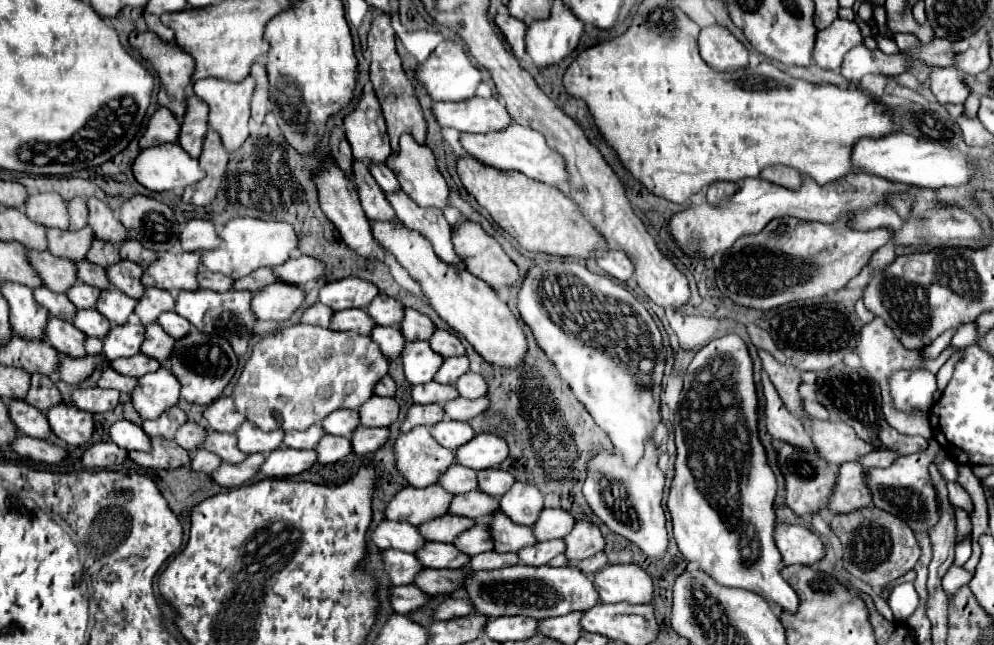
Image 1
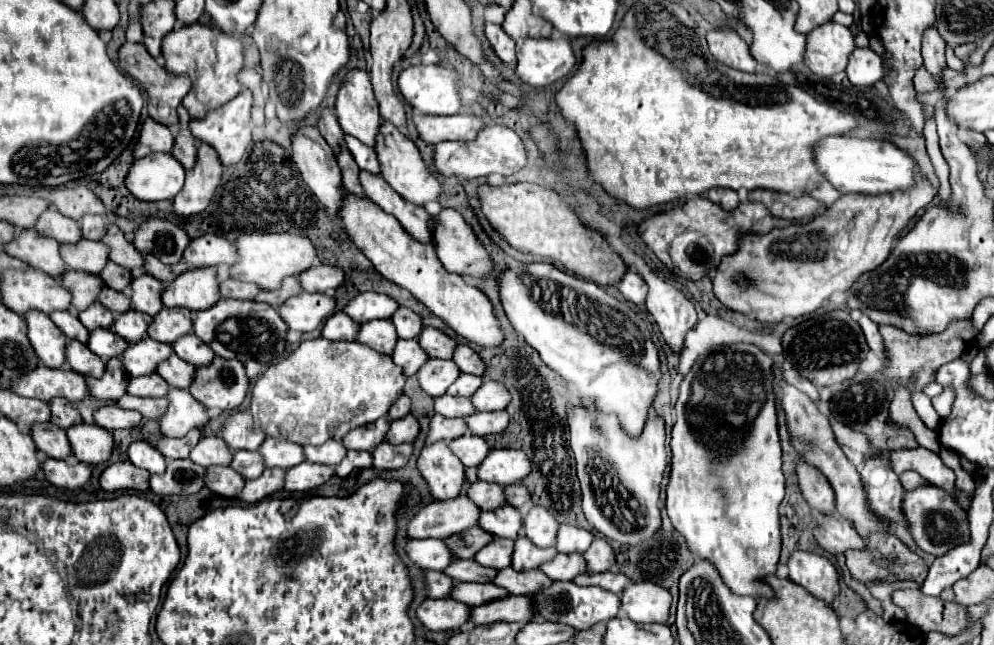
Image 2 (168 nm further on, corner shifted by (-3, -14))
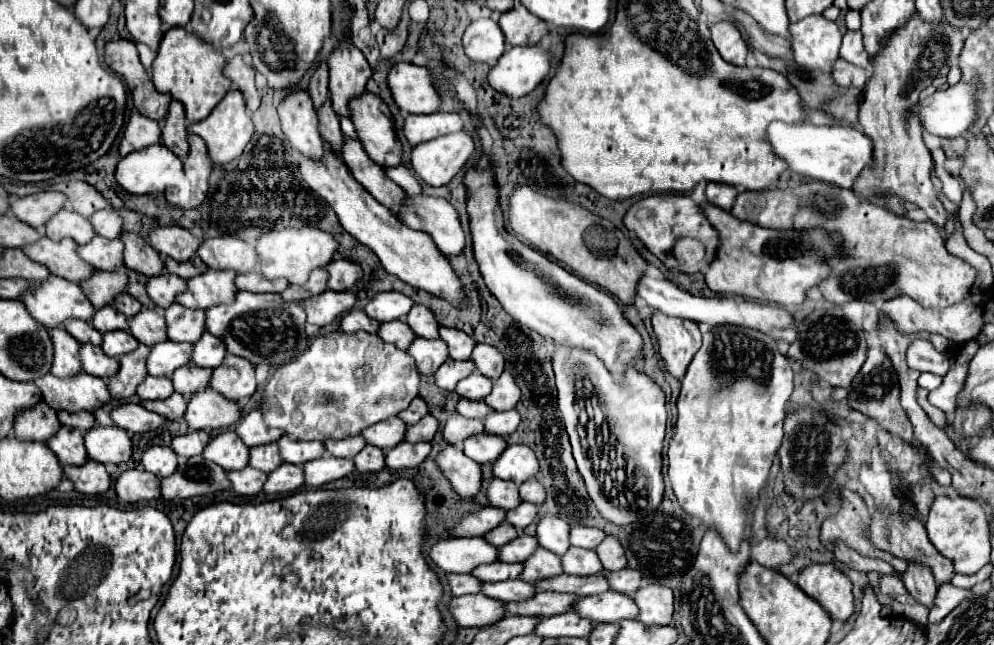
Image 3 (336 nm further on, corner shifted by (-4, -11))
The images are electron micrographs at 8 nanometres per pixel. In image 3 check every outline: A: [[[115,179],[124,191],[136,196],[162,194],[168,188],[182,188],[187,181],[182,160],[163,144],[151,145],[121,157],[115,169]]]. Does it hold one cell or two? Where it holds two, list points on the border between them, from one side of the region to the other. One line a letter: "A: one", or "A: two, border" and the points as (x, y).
A: one

